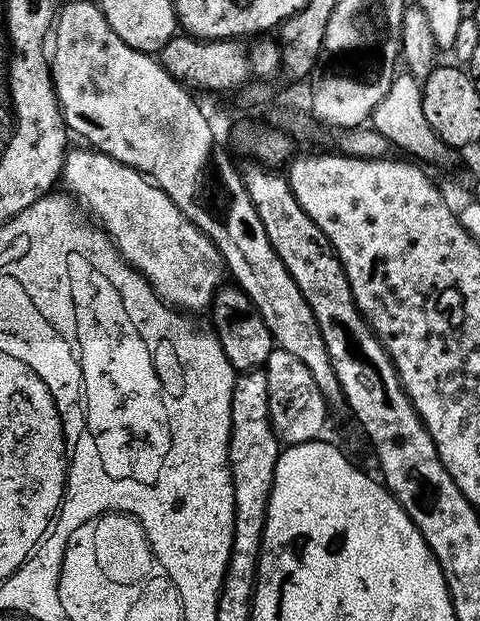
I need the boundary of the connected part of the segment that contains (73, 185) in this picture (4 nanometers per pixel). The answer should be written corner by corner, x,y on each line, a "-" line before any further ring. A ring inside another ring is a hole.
71,149
67,153
66,162
62,165
61,176
64,186
66,182
67,188
65,189
83,207
86,205
95,214
93,217
97,225
105,230
108,237
114,241
114,247
122,253
122,258
150,281
150,287
158,293
158,297
163,302
182,312
202,309
205,311
213,303
214,293
224,282
222,279
222,274
224,278
224,263
216,244
212,244
207,234
195,222
188,220
184,212
180,212
176,204
172,204
170,197
145,174
133,170
128,164
112,156
101,154
98,150
85,149

